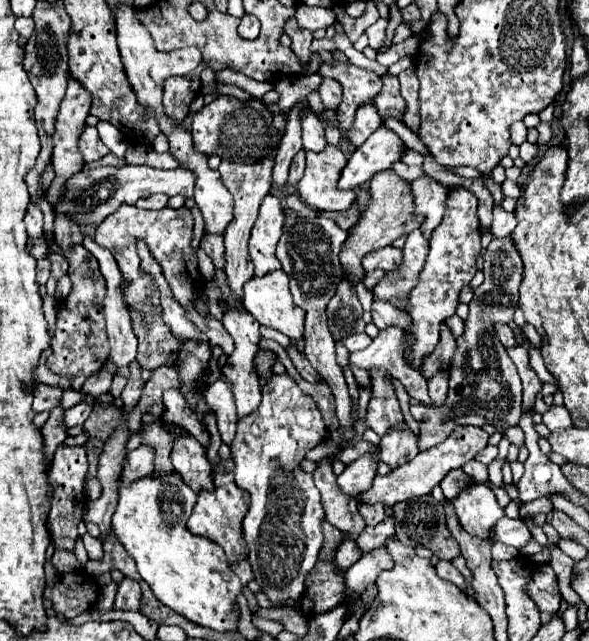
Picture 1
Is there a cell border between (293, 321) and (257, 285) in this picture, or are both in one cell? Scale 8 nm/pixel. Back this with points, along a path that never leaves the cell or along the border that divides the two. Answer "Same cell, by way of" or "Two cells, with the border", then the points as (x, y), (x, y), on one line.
Same cell, by way of (288, 314)

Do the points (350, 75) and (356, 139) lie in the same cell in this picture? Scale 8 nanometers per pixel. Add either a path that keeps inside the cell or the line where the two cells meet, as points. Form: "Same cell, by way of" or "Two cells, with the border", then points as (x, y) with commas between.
Two cells, with the border (344, 132), (347, 132), (351, 128), (351, 125), (354, 123), (356, 117), (356, 112), (363, 105), (372, 104)

